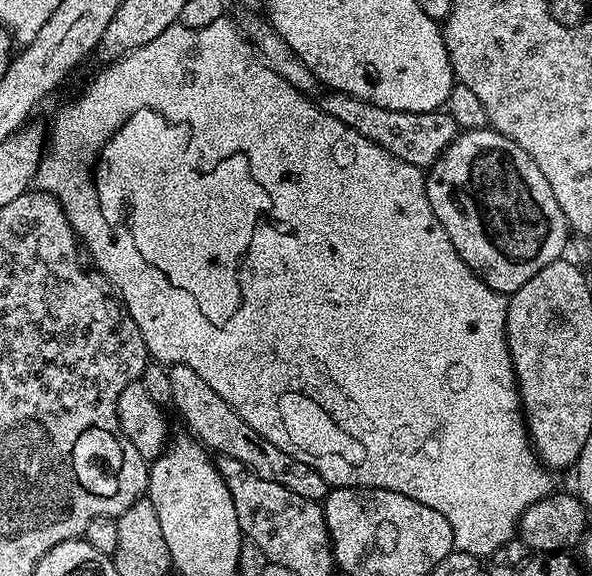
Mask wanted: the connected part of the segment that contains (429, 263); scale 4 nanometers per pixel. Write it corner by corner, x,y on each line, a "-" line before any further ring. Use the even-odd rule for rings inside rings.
224,16
213,20
213,24
205,28
185,28
178,24
170,26
165,28
165,32
161,32
161,36
157,36
157,40
149,40
149,44
129,50
122,58
114,59
107,64
107,67
84,88
83,95
76,102
69,103
56,116
51,134
49,130
49,152
44,153
39,161
39,172
35,176
34,185
48,194
54,194
63,205
63,211
75,229
75,237
85,247
94,269
98,270
117,291
117,297
125,313
135,321
137,328
141,328
148,355
156,363
166,364
168,367
185,364
193,368
193,372
197,372
197,376
201,376
201,380
205,380
205,384
209,384
209,388
213,388
213,392
217,392
217,396
221,396
221,400
225,400
225,404
229,404
233,412
237,412
237,416
241,416
241,420
245,420
245,424
253,428
253,432
265,436
269,444
277,444
281,452
289,452
289,456
307,462
309,468
317,468
317,472
325,476
328,487
372,486
389,492
401,492
401,496
409,496
409,500
417,500
417,504
426,504
433,508
433,512
441,512
441,516
449,520
449,528
453,528
455,550
472,554
480,560
486,559
488,554
497,552
501,544
516,537
525,508
529,508
529,504
537,500
546,498
556,489
555,482
551,479
552,471
540,462
535,447
531,445
531,436
523,416
523,399
519,396
519,385
507,347
507,298
489,288
489,284
482,282
469,268
469,264
461,260
457,248
453,248
449,232
445,232
445,228
441,228
441,220
433,216
433,204
429,204
424,171
393,156
385,148
373,144
373,140
365,140
361,132
341,124
341,120
333,120
333,116
324,114
316,103
314,106
310,102
312,99
308,95
281,80
277,72
273,72
259,59
259,55
248,42
247,35
236,23
234,26
229,18

